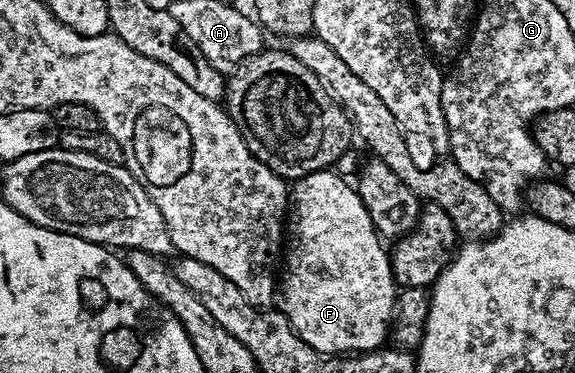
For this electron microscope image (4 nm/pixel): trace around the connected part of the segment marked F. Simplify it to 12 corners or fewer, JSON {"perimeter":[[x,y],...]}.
{"perimeter":[[355,185],[290,186],[278,306],[319,354],[385,345],[398,287]]}

